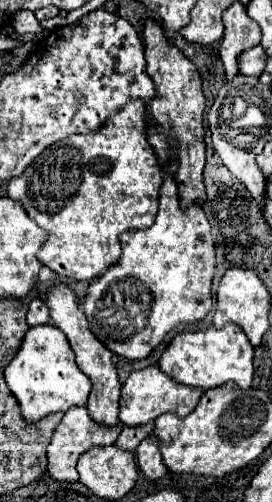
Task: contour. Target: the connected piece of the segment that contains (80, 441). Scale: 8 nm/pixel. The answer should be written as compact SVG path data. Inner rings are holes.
M72 408L62 418L62 422L58 424L58 428L52 436L52 442L48 444L48 474L50 474L50 478L58 480L58 482L78 482L78 472L76 472L78 458L94 446L114 444L120 430L122 430L122 424L114 426L114 428L102 428L102 424L94 424L94 420L90 420L86 408Z

